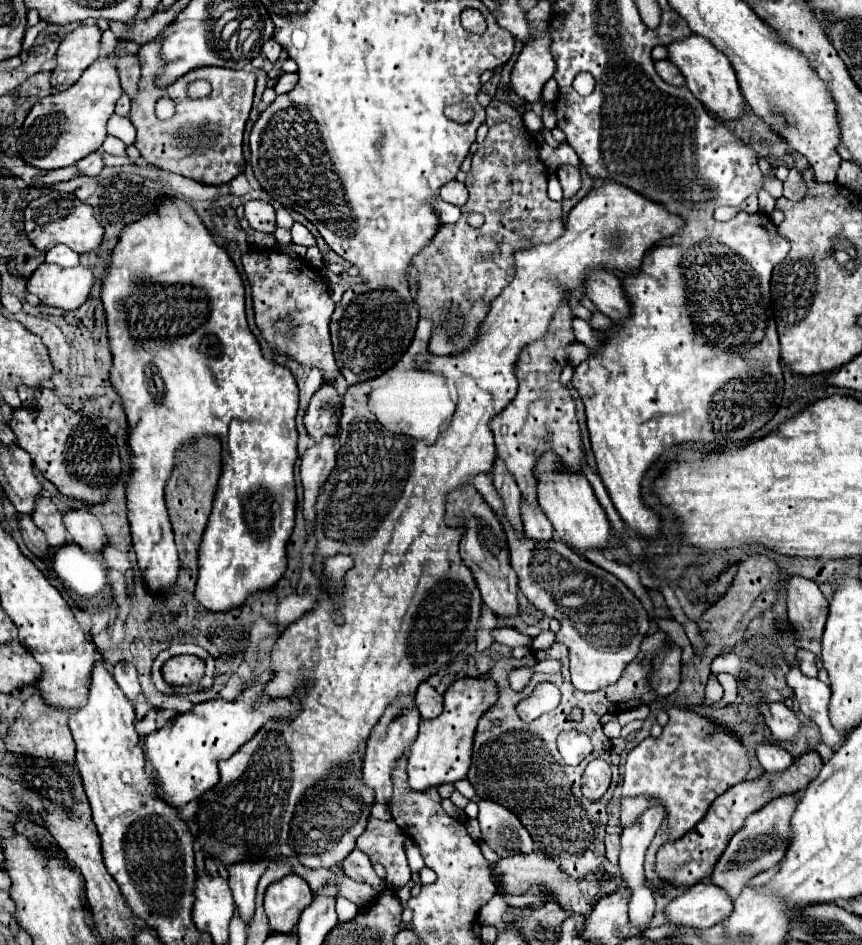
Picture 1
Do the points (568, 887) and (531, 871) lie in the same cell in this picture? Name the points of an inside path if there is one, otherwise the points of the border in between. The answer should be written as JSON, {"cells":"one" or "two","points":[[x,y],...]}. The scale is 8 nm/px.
{"cells":"one","points":[[550,877]]}

